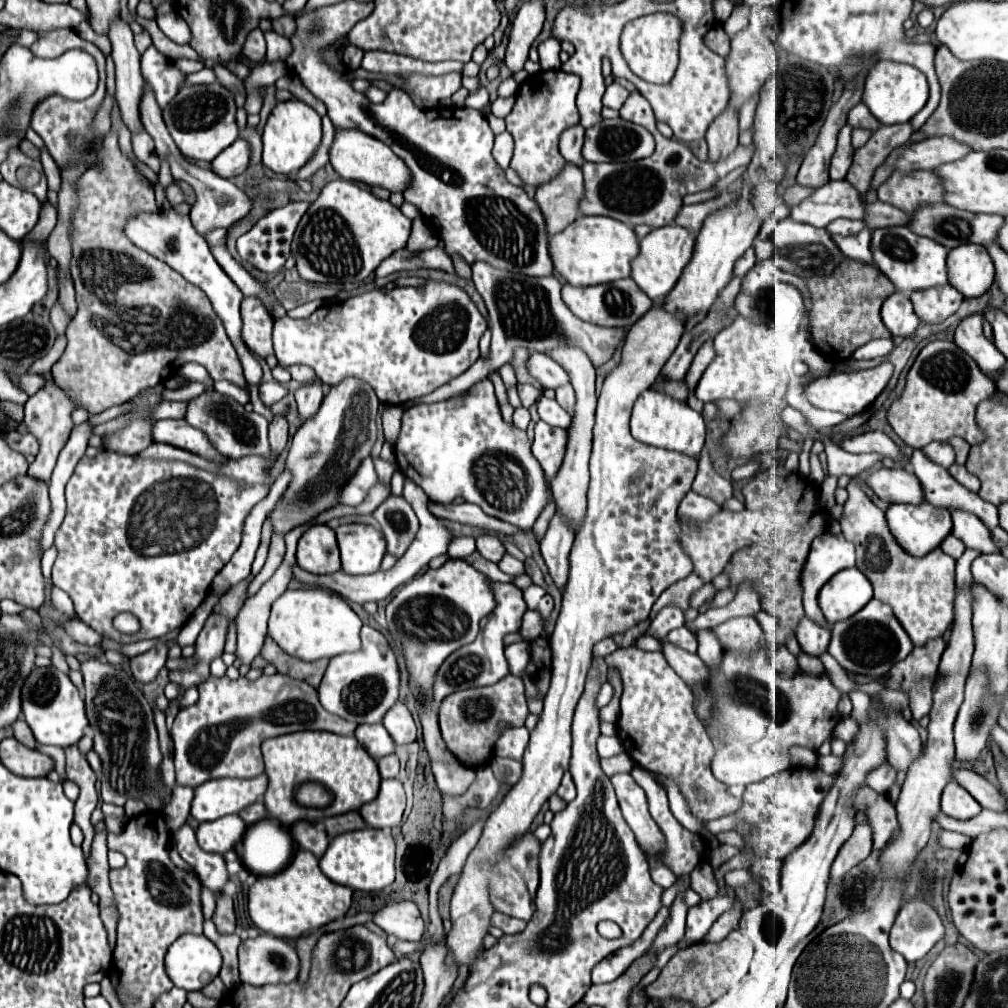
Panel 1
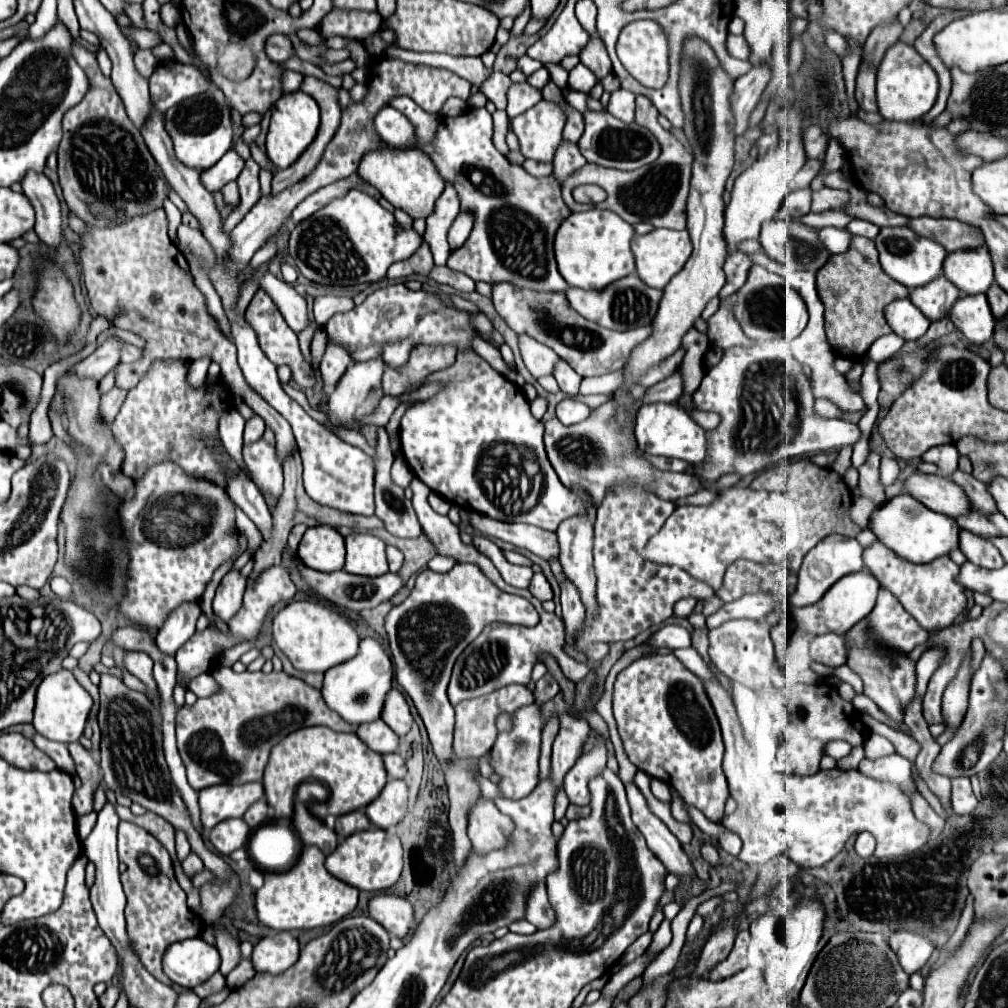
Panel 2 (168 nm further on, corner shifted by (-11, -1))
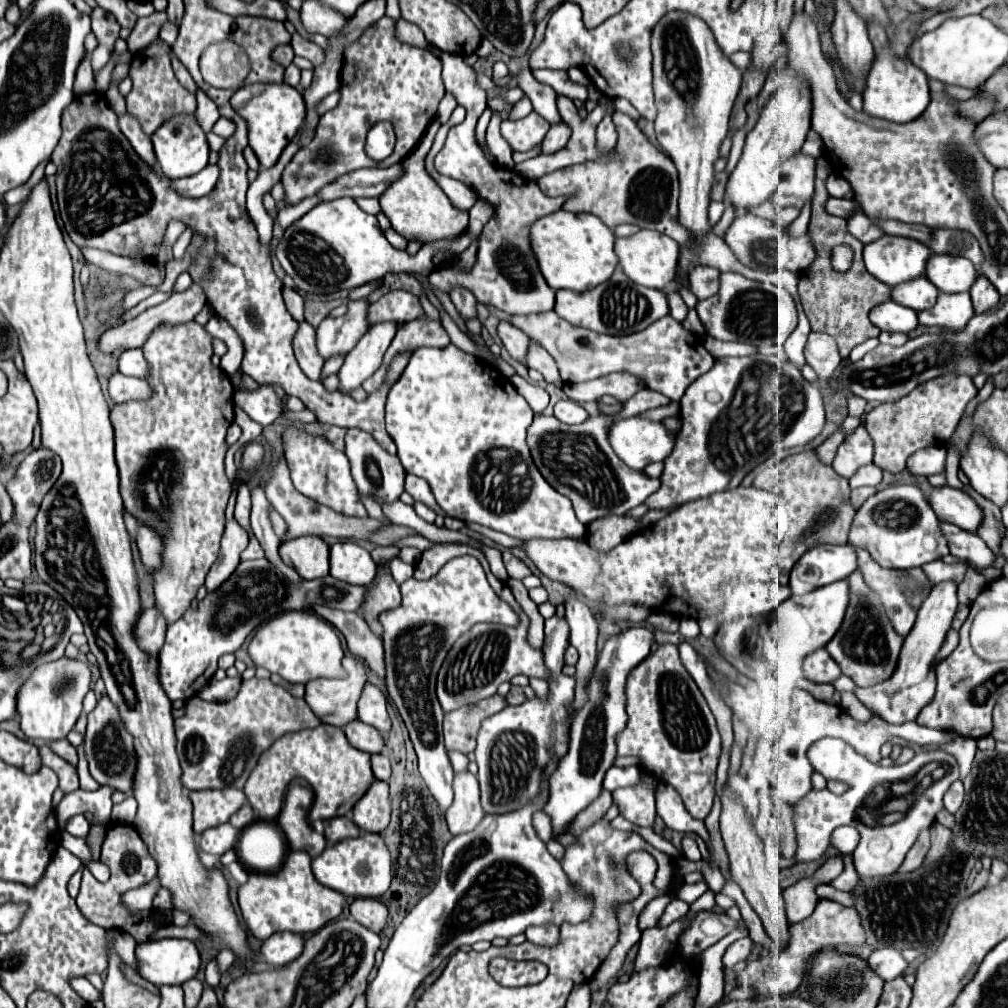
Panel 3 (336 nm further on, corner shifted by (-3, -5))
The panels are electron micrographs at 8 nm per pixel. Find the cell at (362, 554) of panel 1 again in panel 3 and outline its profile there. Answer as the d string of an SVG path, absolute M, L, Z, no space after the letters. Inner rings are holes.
M337 542L331 546L329 574L349 584L369 586L369 582L373 582L377 576L377 564L373 562L371 554L357 542Z

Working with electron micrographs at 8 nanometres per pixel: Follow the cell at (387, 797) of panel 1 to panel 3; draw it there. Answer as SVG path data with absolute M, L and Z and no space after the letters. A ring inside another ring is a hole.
M375 780L365 798L353 808L353 822L367 832L383 832L389 826L391 798L389 784Z

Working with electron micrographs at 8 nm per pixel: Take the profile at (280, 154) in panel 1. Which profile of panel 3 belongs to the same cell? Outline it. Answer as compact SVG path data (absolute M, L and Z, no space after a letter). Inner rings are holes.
M287 84L243 86L233 94L231 106L249 122L249 146L257 154L263 168L277 164L285 146L297 136L305 122L305 102L301 92Z

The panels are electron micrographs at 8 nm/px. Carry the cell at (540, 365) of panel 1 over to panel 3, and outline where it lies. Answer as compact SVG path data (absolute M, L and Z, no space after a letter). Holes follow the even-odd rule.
M501 322L499 328L499 338L503 340L503 346L507 348L507 352L511 354L513 360L517 360L519 364L527 366L527 352L529 352L529 336L523 334L521 330L517 330L515 326L511 326L509 322Z

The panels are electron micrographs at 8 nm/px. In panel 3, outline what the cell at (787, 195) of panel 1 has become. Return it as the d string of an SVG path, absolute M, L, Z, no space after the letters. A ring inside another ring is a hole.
M829 198L829 200L827 200L827 204L825 204L825 210L827 210L827 214L833 214L833 216L847 216L855 206L857 206L857 202L855 202L855 200Z

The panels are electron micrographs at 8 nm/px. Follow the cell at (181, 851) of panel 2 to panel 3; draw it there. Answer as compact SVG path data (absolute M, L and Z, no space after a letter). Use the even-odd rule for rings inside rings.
M155 876L151 882L143 884L141 888L129 890L129 892L123 896L123 904L125 904L131 912L149 910L149 908L153 906L153 898L155 898L155 894L157 894L159 888L161 888L161 882L159 882L159 876Z

